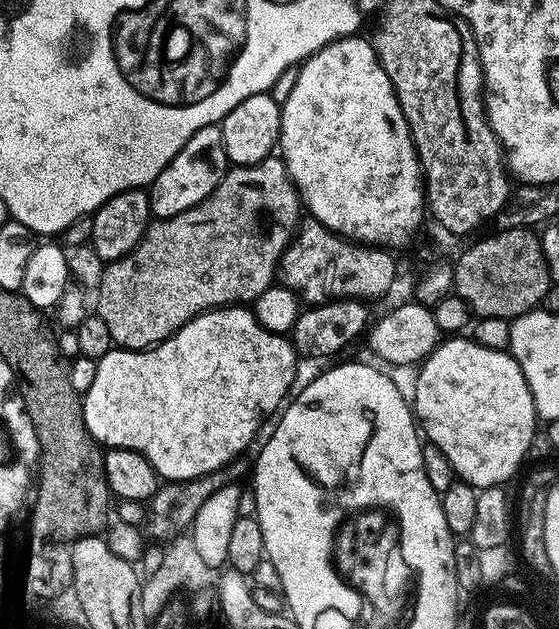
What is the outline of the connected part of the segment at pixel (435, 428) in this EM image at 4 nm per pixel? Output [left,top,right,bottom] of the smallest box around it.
[414,335,538,490]

